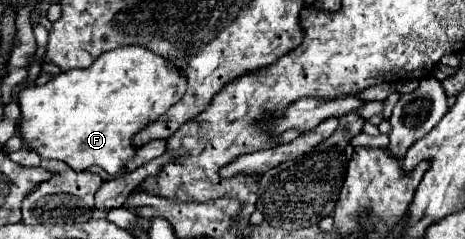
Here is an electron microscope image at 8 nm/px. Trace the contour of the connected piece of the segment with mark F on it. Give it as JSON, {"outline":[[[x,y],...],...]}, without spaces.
{"outline":[[[118,47],[98,57],[88,69],[70,69],[46,85],[22,89],[18,95],[20,139],[42,159],[64,161],[74,171],[98,165],[114,177],[136,153],[132,137],[176,105],[184,91],[186,79],[164,57],[144,47]]]}

